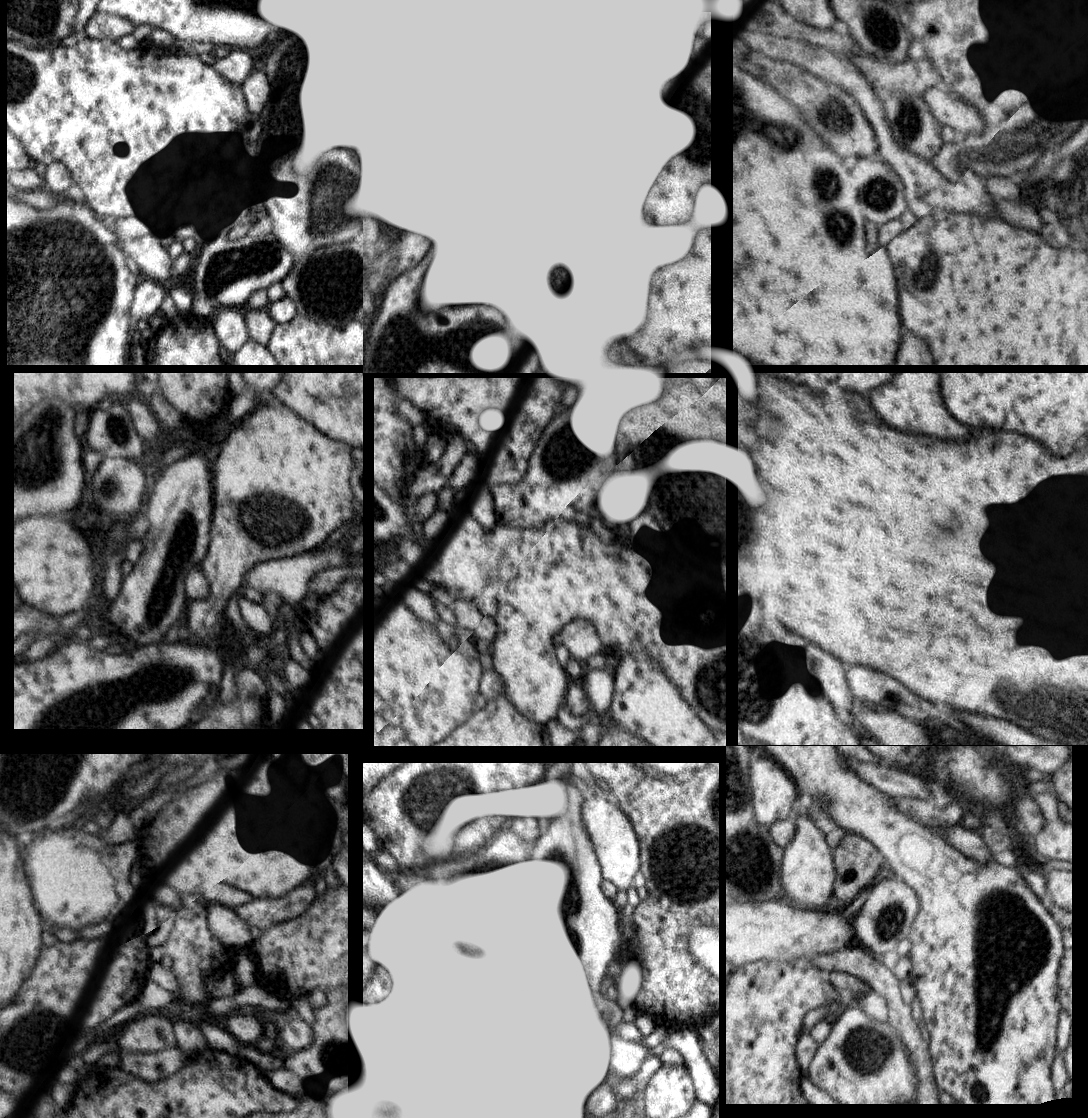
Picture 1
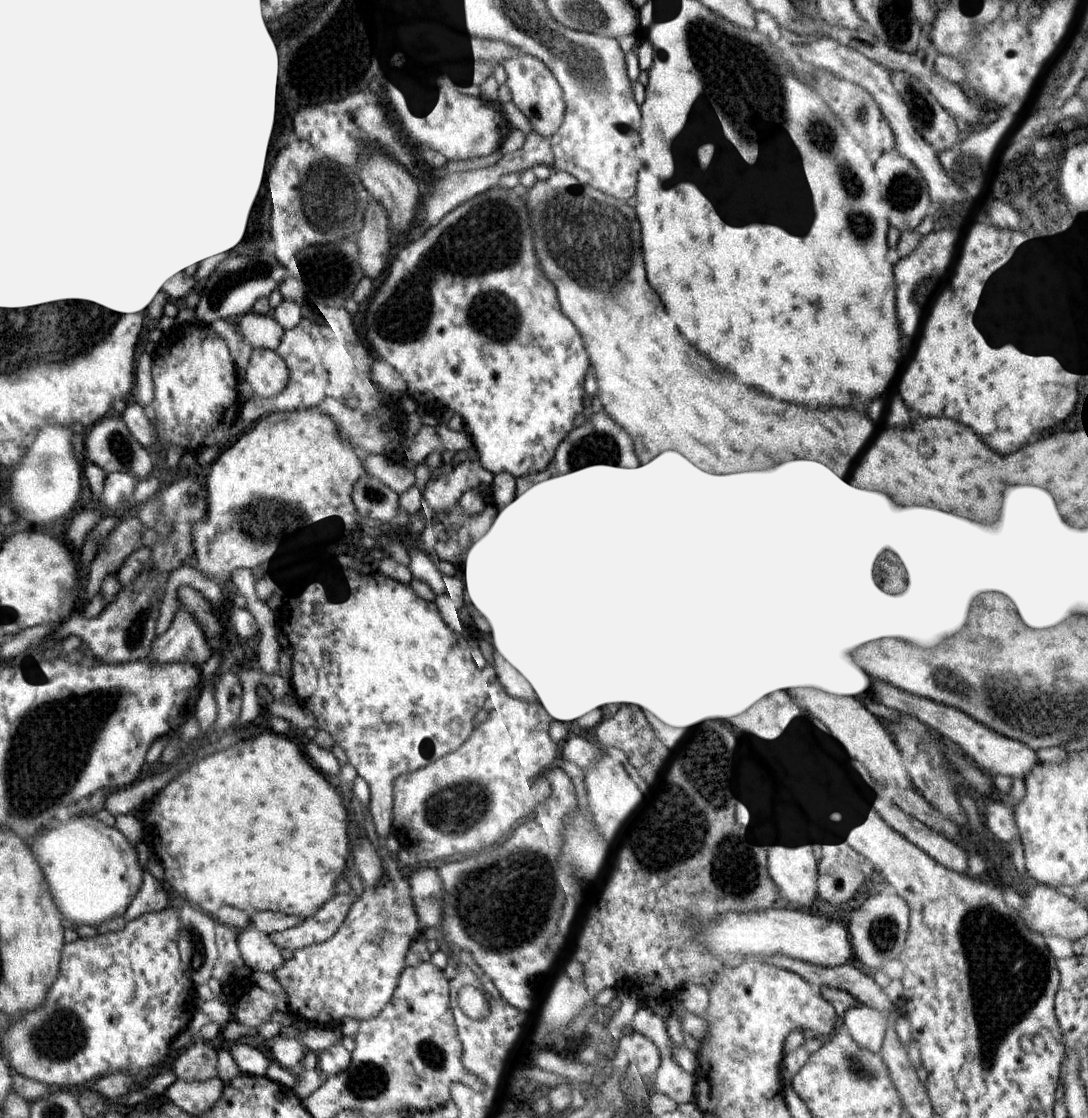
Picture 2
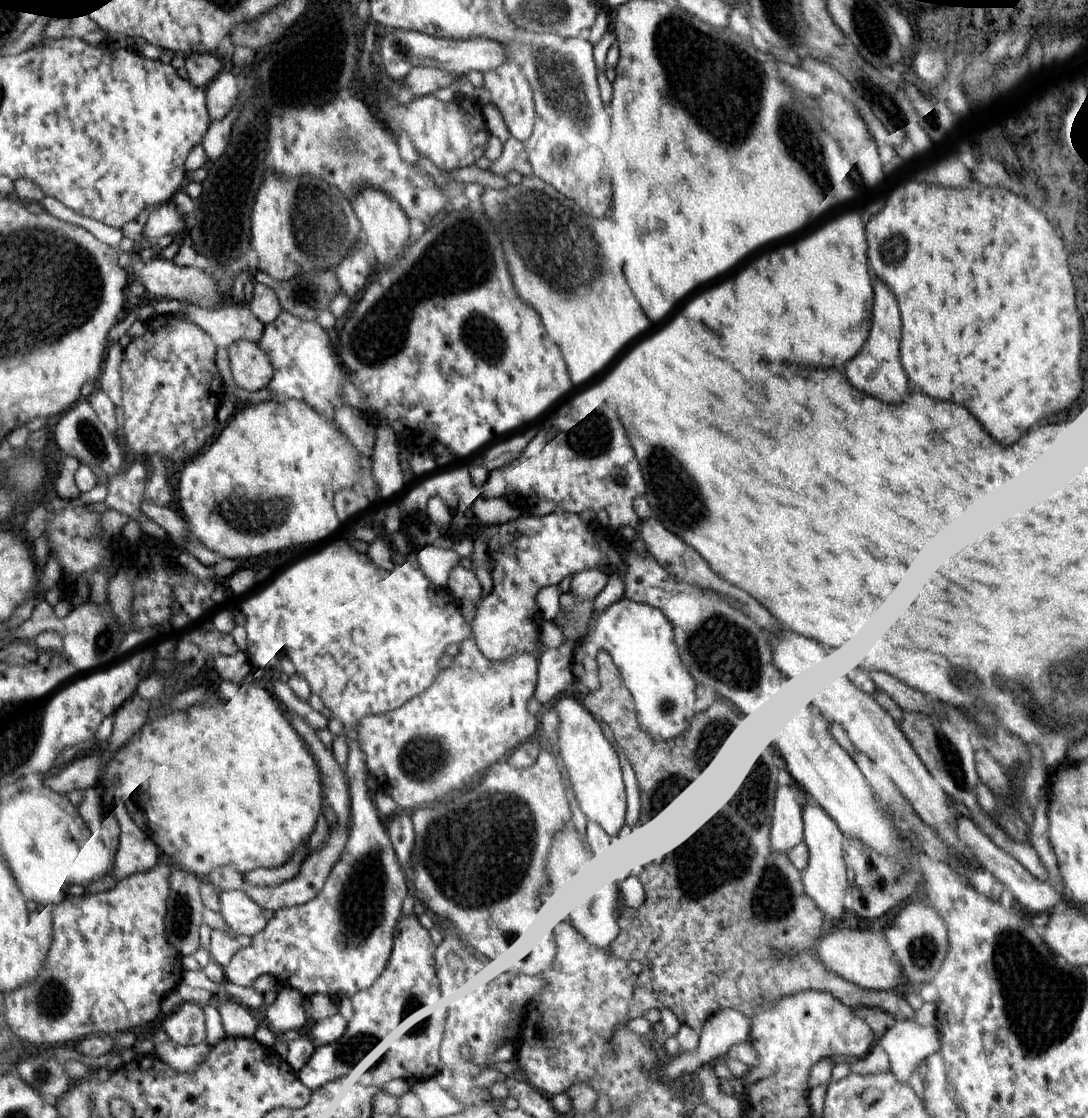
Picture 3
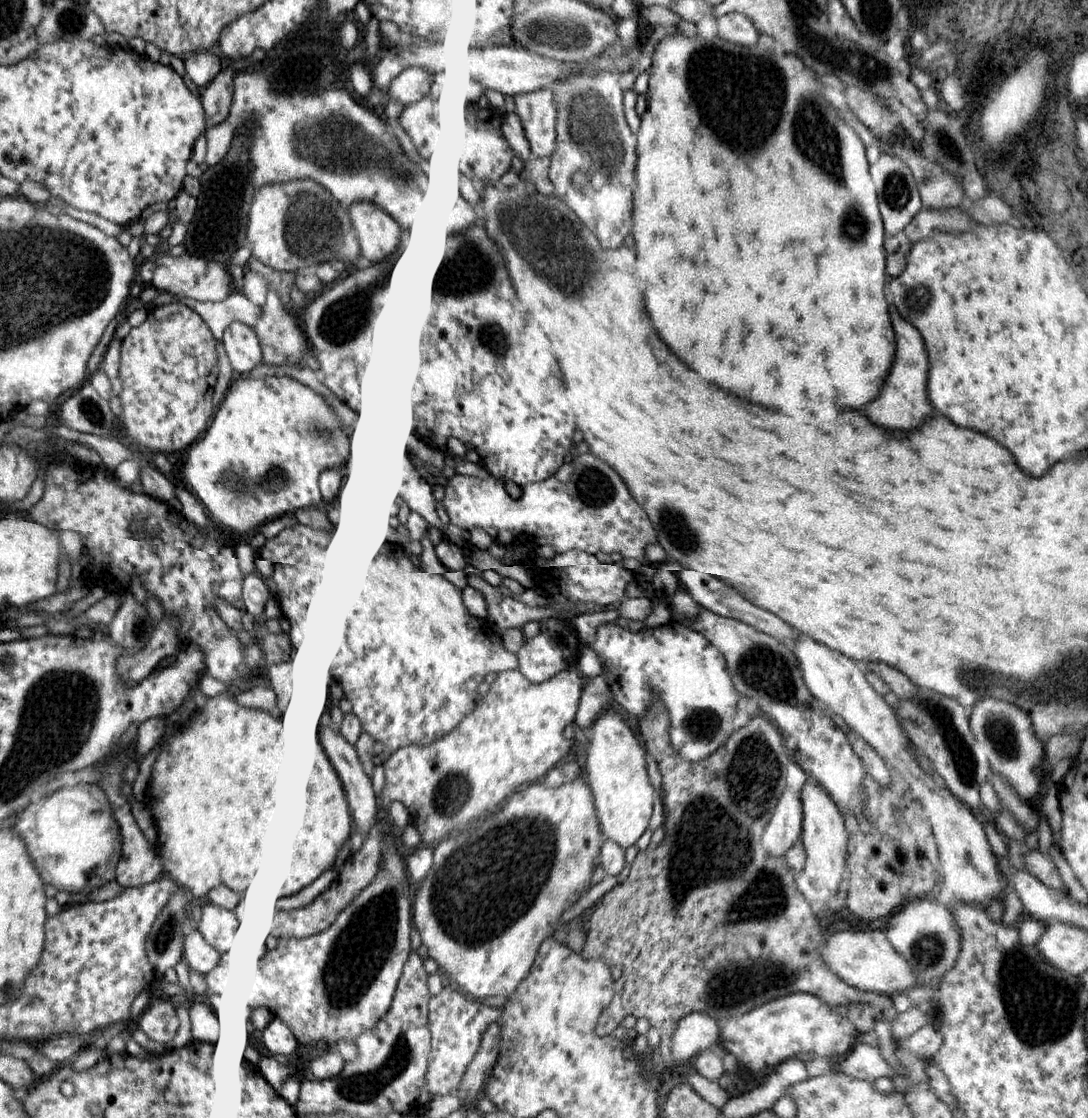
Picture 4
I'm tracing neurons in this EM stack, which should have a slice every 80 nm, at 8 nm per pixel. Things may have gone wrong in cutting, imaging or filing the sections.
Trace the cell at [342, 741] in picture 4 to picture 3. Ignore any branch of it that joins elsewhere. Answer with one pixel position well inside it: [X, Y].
[337, 791]

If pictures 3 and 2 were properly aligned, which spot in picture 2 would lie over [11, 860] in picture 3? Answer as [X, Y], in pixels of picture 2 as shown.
[47, 885]

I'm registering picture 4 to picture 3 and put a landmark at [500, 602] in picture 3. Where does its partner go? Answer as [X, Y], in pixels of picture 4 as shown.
[545, 632]

